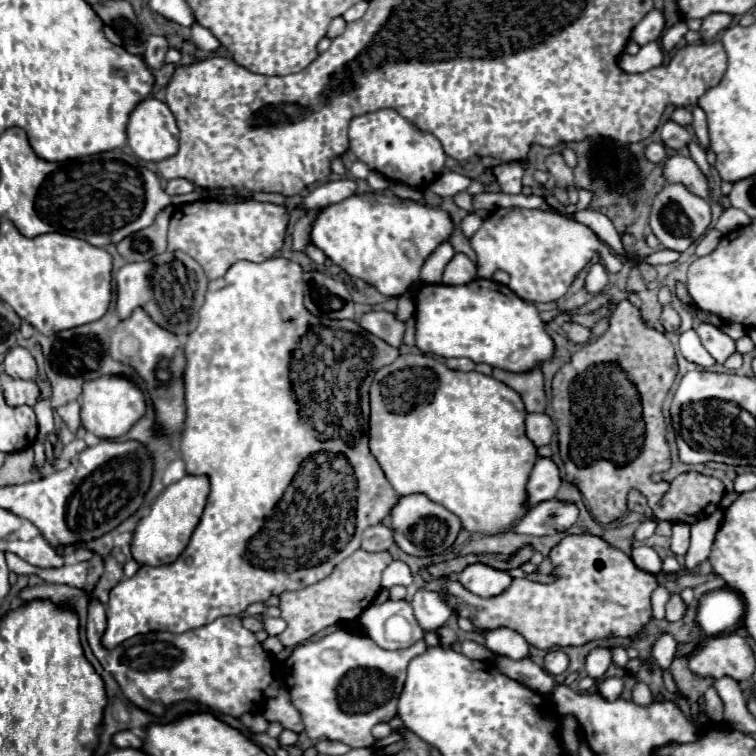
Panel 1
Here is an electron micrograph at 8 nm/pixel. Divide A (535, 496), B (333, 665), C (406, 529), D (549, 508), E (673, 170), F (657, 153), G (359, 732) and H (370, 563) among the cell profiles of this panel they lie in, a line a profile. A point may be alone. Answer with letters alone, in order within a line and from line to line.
A
B G
C
D
E
F
H

